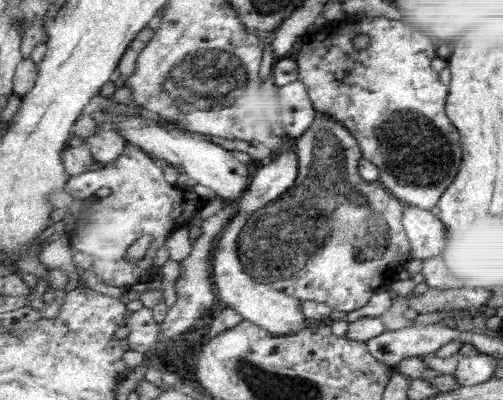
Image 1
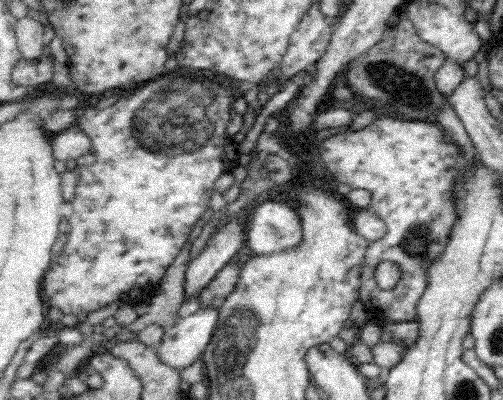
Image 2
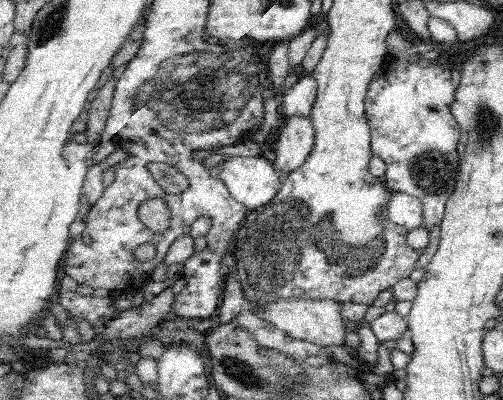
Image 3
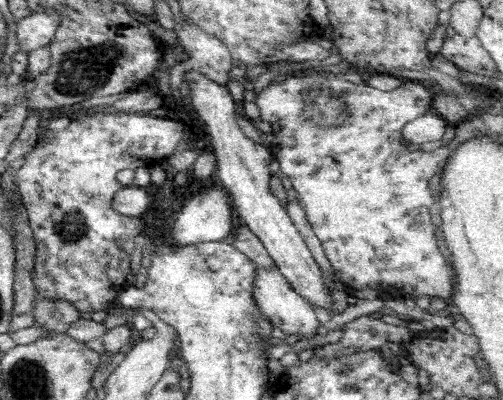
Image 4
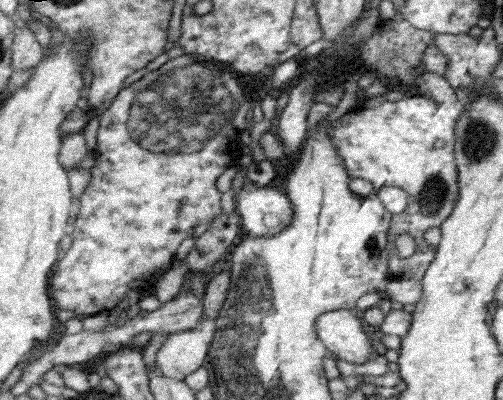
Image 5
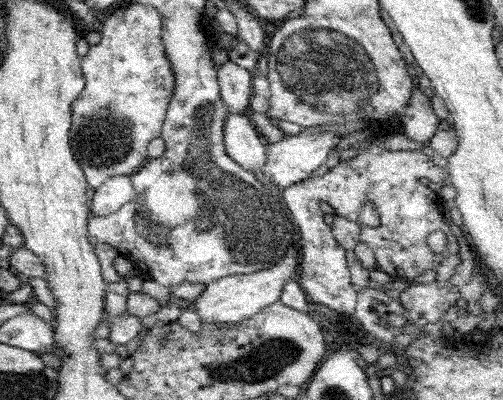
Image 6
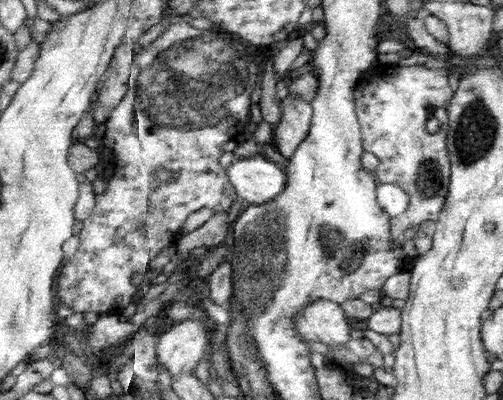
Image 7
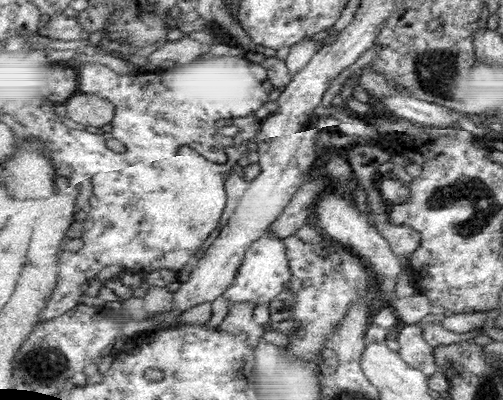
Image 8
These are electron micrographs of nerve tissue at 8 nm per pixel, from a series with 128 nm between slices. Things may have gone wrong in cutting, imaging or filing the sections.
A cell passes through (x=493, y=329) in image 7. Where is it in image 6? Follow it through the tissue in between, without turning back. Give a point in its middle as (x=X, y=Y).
(x=29, y=333)

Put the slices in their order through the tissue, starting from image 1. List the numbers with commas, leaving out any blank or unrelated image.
1, 6, 3, 7, 5, 2, 4, 8

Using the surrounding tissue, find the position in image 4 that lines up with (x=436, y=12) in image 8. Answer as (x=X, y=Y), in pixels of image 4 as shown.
(x=82, y=12)

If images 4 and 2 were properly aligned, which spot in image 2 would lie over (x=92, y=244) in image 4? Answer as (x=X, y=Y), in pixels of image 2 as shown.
(x=399, y=266)

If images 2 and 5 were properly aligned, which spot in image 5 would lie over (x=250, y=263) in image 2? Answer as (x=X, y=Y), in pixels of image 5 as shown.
(x=255, y=257)

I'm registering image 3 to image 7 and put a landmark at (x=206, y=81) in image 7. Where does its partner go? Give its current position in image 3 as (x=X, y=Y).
(x=212, y=88)

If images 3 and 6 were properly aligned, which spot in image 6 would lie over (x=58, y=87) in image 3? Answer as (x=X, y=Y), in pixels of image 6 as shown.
(x=463, y=70)

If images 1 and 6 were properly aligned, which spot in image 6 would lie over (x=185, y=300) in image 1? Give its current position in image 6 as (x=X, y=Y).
(x=334, y=284)

